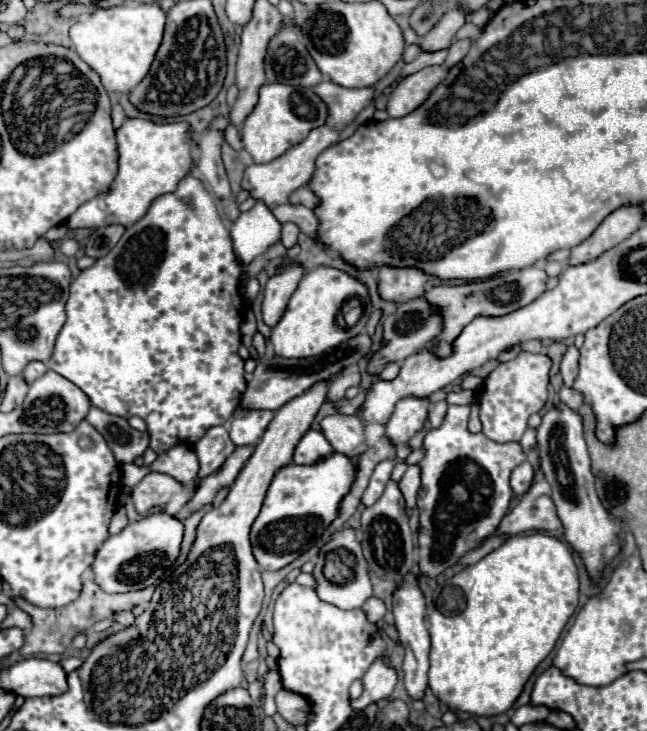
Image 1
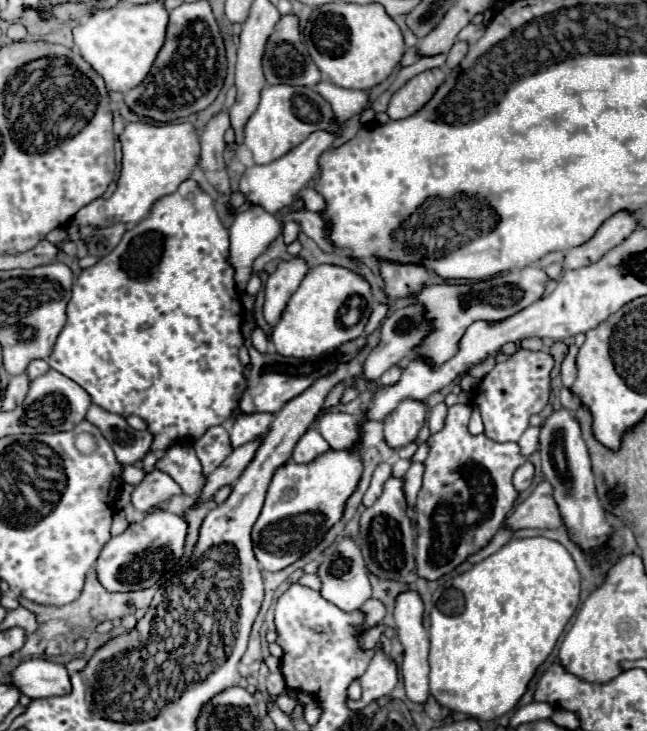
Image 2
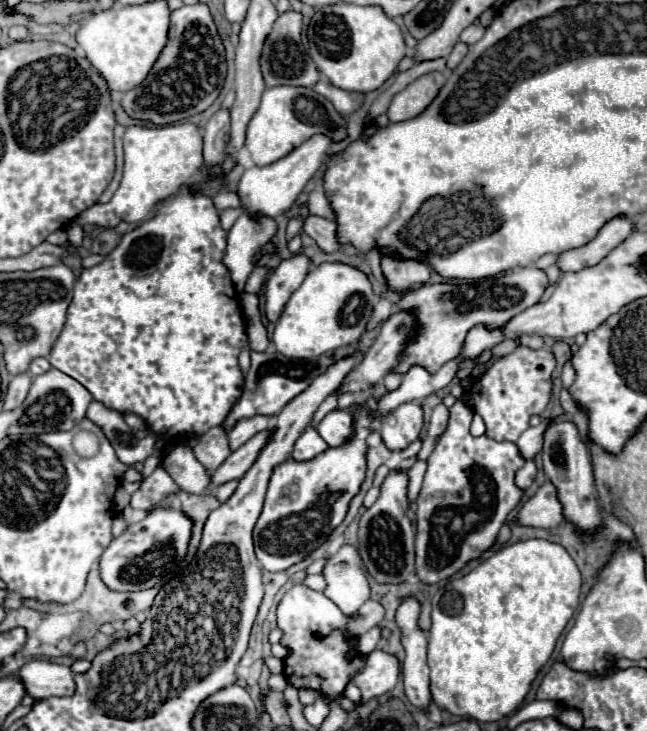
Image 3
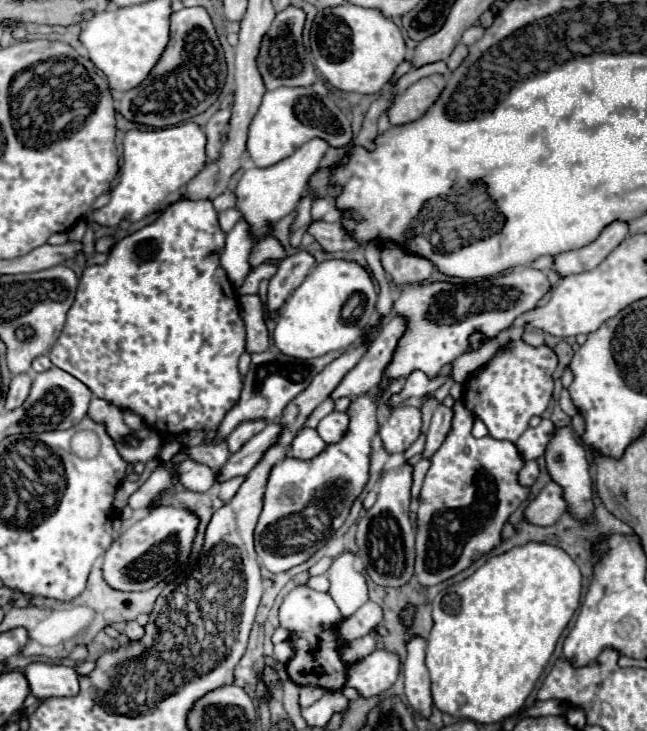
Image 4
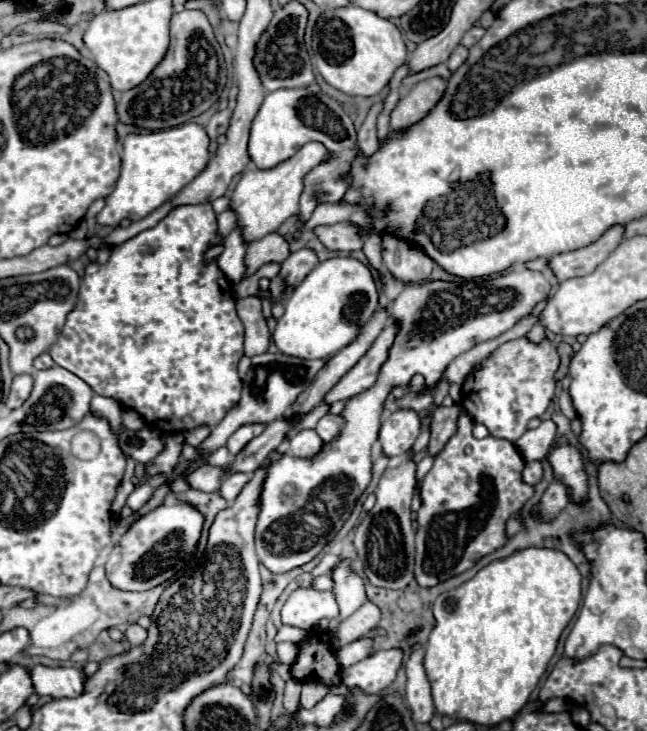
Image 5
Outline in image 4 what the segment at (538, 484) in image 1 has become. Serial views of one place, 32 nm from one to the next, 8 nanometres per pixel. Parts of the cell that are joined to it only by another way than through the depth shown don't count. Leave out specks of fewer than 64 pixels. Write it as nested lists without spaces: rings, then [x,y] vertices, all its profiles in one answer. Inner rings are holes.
[[[546,486],[536,500],[532,500],[526,508],[526,516],[530,522],[538,526],[554,524],[560,514],[566,510],[564,492],[560,486]]]

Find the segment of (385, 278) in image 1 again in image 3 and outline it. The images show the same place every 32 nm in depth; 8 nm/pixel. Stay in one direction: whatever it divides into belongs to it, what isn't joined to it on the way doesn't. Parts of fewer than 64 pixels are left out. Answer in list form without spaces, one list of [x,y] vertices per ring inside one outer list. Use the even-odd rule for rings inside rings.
[[[382,256],[382,272],[388,280],[388,286],[396,292],[404,292],[408,288],[416,288],[426,284],[430,278],[430,264],[420,260],[404,260],[398,256]]]

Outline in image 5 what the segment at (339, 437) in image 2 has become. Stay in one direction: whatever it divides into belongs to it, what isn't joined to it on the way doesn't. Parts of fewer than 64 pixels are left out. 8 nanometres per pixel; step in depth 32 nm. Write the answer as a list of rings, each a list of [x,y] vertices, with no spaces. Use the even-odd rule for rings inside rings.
[[[326,414],[324,418],[318,420],[318,424],[316,424],[316,434],[318,434],[324,442],[332,442],[332,440],[338,436],[340,428],[342,428],[342,418],[340,418],[340,416],[330,416],[330,414]]]

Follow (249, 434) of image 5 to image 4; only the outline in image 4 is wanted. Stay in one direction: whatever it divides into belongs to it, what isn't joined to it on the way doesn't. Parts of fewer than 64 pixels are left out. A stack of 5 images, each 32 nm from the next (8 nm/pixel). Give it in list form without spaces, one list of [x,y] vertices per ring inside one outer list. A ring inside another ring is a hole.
[[[252,420],[252,422],[244,422],[244,424],[240,424],[230,436],[228,436],[228,440],[226,440],[226,444],[228,444],[228,450],[234,454],[234,452],[238,452],[252,436],[256,436],[258,432],[262,432],[266,428],[266,422],[264,420]]]

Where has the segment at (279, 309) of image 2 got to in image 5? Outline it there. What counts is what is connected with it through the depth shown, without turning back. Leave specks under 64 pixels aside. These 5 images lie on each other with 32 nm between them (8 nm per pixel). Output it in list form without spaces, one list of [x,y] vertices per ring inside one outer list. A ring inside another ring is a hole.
[[[302,248],[296,250],[288,256],[288,260],[282,262],[282,272],[270,280],[270,292],[272,292],[272,302],[282,300],[284,298],[284,284],[290,286],[298,286],[300,280],[304,280],[304,276],[308,276],[308,272],[318,264],[318,256],[312,248]]]

